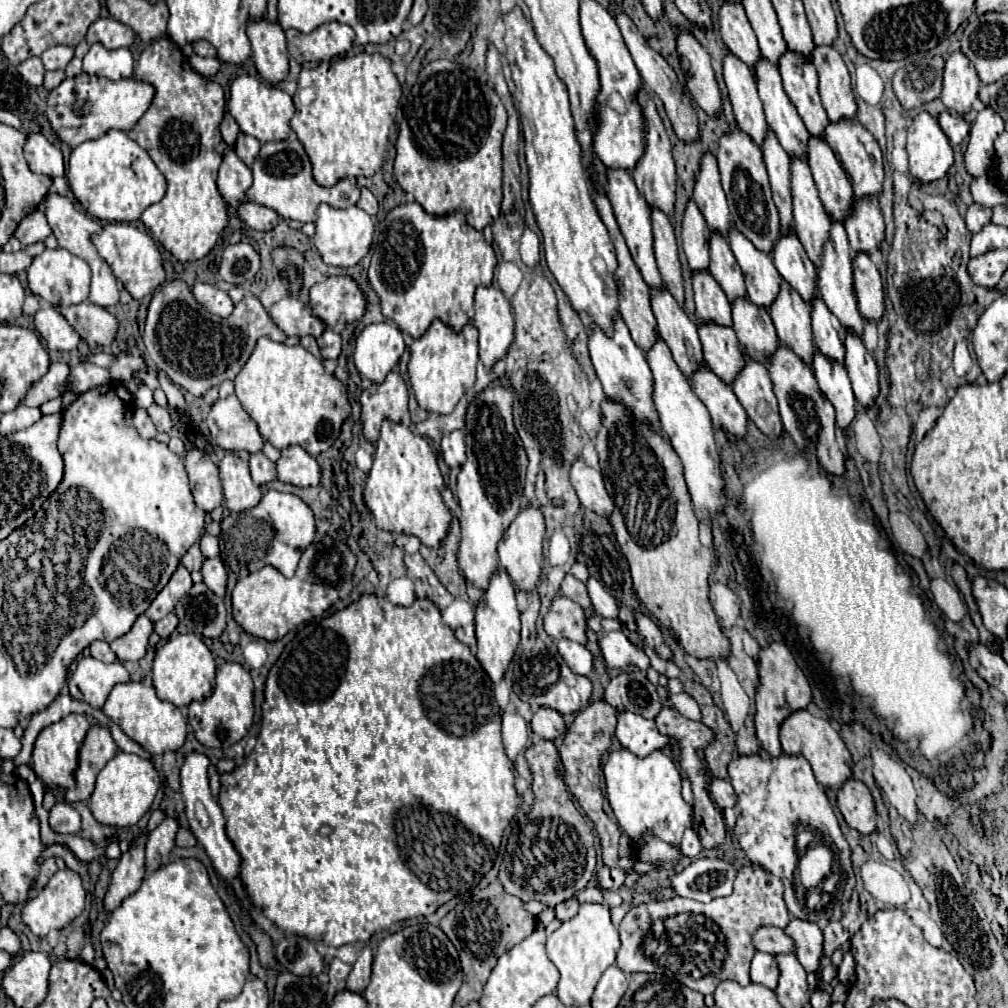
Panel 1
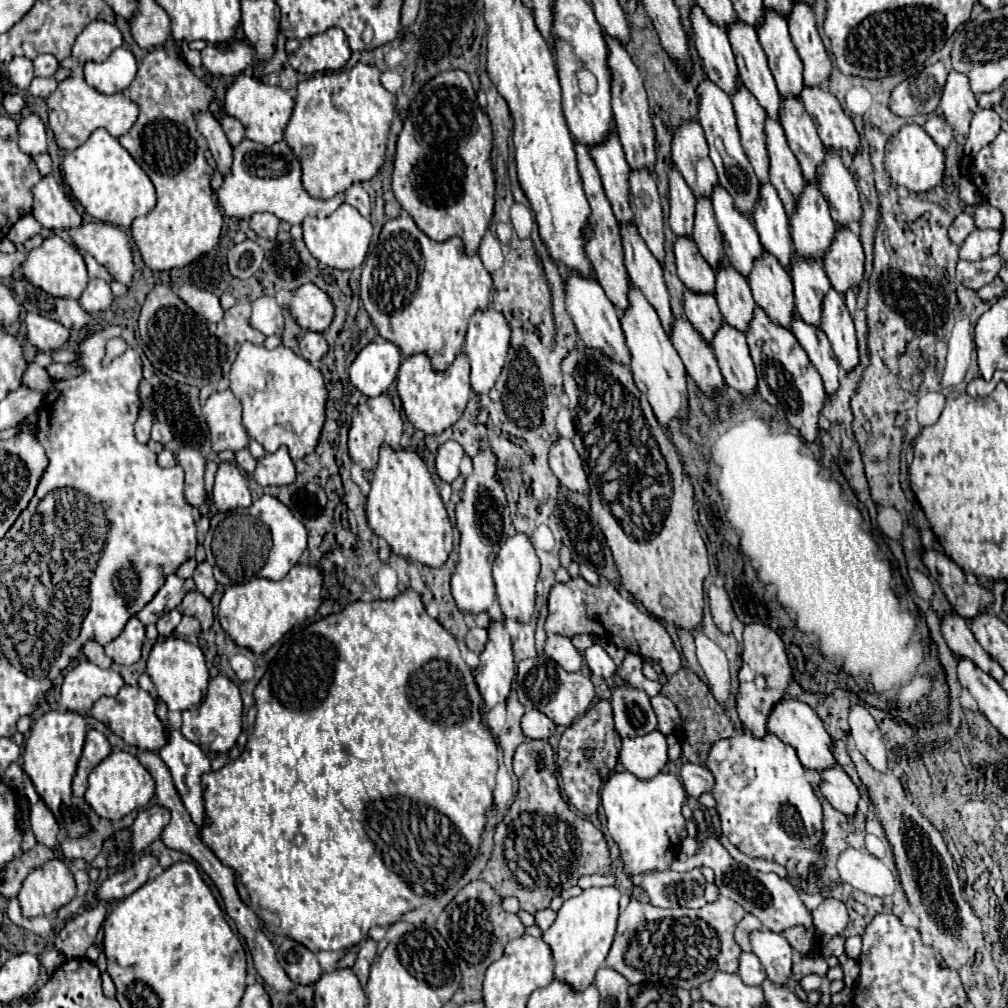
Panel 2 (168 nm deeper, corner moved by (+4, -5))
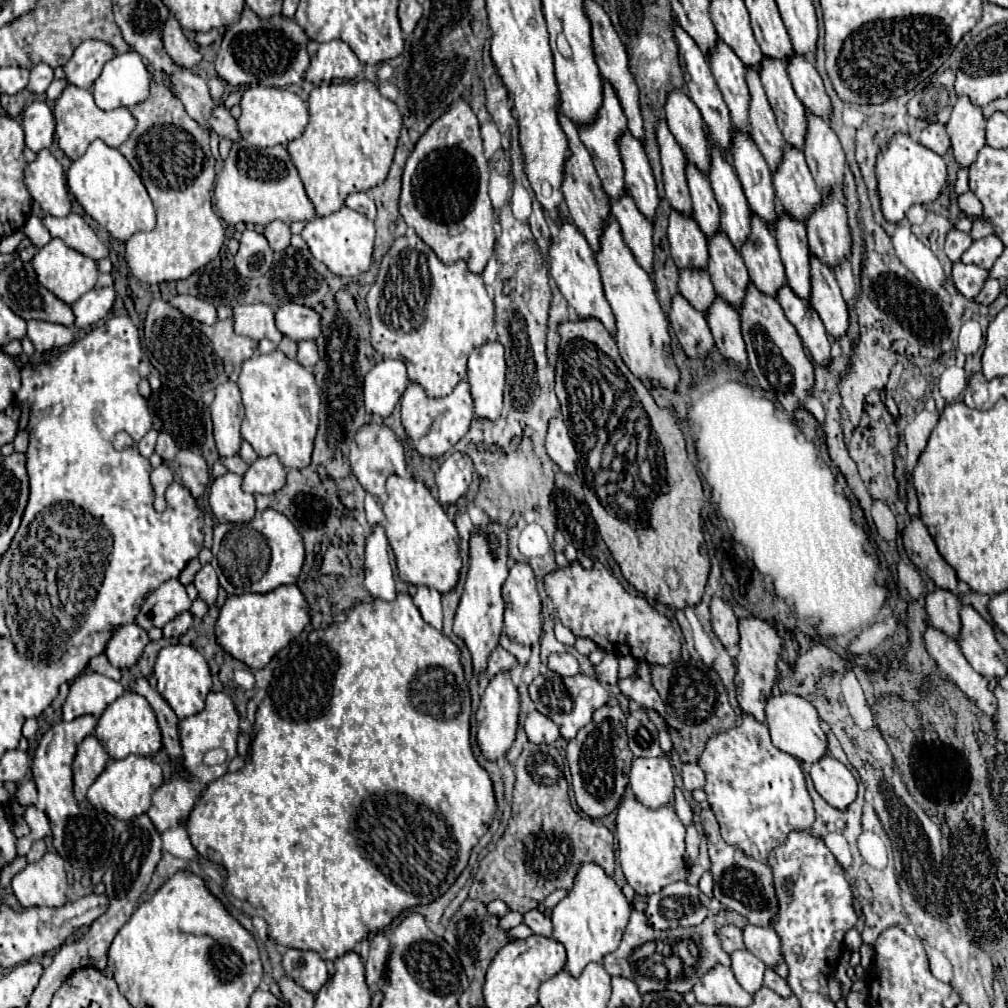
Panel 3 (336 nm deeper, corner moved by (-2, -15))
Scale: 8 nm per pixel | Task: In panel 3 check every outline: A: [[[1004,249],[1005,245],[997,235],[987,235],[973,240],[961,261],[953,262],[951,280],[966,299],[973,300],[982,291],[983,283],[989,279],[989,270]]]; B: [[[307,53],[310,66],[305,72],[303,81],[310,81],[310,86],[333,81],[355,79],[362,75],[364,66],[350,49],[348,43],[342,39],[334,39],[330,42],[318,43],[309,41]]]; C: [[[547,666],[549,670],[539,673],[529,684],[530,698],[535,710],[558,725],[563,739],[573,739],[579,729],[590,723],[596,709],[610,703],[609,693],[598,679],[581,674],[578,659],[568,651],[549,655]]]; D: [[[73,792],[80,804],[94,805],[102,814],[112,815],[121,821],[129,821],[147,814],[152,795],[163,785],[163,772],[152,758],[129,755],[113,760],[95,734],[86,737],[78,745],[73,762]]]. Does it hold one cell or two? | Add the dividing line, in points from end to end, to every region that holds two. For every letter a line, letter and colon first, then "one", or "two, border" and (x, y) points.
A: two, border (961, 262), (973, 263), (988, 270)
B: one
C: two, border (549, 670), (553, 670), (563, 676), (580, 674)
D: two, border (112, 759), (87, 789), (87, 802)

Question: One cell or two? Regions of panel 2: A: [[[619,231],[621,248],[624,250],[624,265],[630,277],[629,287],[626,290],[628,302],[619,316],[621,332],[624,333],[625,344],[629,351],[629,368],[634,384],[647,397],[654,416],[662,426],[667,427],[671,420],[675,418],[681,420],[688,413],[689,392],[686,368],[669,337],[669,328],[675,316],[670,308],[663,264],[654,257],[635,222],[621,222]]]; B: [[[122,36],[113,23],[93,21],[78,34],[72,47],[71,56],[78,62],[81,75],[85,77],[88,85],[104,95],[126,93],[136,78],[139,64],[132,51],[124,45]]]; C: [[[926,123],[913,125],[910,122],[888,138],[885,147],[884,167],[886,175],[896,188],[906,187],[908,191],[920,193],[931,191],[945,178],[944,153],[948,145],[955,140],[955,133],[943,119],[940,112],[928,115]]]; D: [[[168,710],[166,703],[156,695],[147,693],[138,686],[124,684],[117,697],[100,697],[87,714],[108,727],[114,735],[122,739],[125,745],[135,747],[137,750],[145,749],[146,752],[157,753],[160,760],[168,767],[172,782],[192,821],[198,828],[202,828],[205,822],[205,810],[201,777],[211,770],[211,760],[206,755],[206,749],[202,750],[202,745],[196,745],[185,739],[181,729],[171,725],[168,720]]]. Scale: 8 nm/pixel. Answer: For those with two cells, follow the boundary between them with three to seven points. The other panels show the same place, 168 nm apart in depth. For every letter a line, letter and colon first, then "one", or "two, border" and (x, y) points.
A: two, border (629, 282), (647, 299), (655, 310), (661, 325), (668, 332)
B: two, border (123, 45), (118, 46), (104, 60), (100, 62), (89, 60), (81, 68)
C: two, border (922, 123), (923, 130), (942, 149)
D: two, border (156, 697), (155, 714), (163, 724), (166, 735), (166, 740), (158, 752)

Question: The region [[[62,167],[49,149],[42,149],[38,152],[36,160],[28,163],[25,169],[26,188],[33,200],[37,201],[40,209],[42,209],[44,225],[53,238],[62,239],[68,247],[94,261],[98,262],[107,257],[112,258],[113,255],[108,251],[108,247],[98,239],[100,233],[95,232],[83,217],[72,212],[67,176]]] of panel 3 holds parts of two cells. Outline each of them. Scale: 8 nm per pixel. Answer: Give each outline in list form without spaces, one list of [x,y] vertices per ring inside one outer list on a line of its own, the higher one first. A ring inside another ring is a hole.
[[[42,149],[36,160],[26,166],[26,188],[39,203],[42,216],[61,218],[73,213],[67,176],[62,167],[49,149]]]
[[[73,212],[61,218],[43,216],[42,221],[53,238],[62,239],[68,247],[78,253],[97,262],[113,257],[108,247],[98,239],[100,233],[95,232],[80,215]]]

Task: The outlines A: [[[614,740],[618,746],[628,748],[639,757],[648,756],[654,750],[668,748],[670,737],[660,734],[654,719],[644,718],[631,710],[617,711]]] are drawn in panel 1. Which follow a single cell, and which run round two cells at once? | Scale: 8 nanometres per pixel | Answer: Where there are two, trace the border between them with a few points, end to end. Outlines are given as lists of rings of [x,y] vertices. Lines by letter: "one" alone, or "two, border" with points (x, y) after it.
A: one

